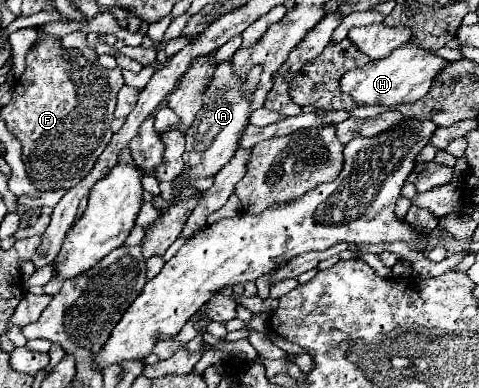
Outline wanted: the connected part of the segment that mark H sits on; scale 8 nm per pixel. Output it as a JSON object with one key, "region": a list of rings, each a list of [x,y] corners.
{"region":[[[406,42],[404,46],[396,48],[392,56],[376,62],[368,62],[362,68],[348,70],[340,80],[340,90],[344,94],[350,94],[356,102],[356,106],[382,106],[390,108],[396,104],[408,104],[416,102],[418,98],[426,96],[430,90],[430,84],[436,80],[436,74],[446,66],[448,62],[428,54],[424,48]]]}

